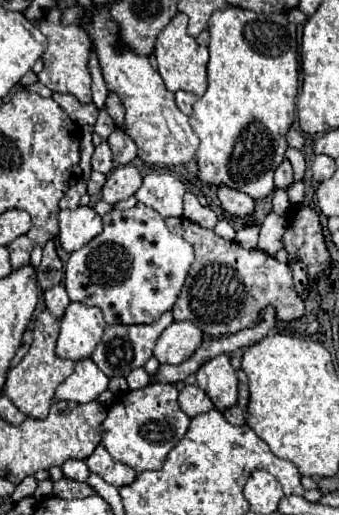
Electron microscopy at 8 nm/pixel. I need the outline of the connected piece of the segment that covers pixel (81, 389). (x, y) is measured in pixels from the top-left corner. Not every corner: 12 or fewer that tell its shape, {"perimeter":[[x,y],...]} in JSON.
{"perimeter":[[90,360],[56,388],[56,400],[92,402],[108,378]]}

